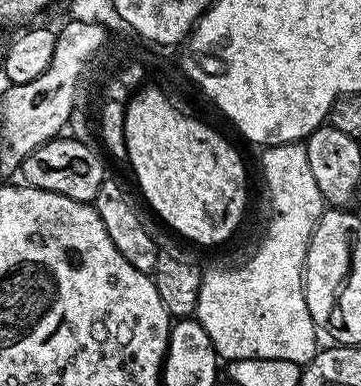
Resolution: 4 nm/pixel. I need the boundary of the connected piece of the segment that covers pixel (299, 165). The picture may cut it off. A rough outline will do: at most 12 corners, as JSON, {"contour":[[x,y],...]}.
{"contour":[[305,144],[263,148],[270,222],[239,269],[203,272],[196,319],[223,362],[305,367],[324,212]]}

